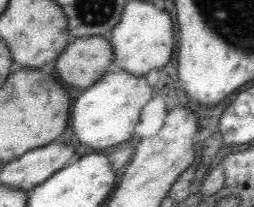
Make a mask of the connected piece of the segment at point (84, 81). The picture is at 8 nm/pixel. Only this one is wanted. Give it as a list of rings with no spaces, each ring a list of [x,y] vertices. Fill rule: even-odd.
[[[101,35],[72,38],[65,50],[55,61],[54,74],[61,82],[77,88],[93,86],[103,75],[112,69],[113,52],[110,39]]]

